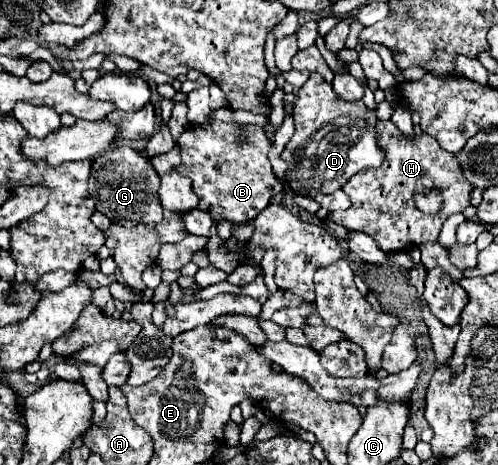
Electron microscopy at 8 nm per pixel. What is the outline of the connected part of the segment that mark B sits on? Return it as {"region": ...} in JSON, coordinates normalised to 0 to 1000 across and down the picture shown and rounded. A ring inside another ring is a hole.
{"region":[[[416,256],[400,269],[380,269],[355,299],[355,312],[363,325],[363,351],[351,363],[384,385],[388,411],[400,424],[400,449],[416,454],[432,475],[456,471],[464,480],[488,480],[512,471],[520,454],[536,445],[540,428],[564,415],[568,406],[564,389],[552,385],[544,351],[536,342],[544,299],[536,295],[536,282],[524,269],[468,269],[436,256]]]}

